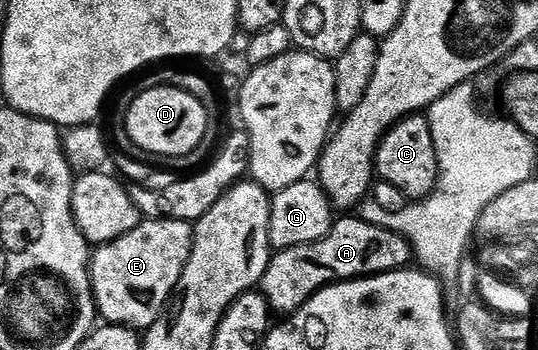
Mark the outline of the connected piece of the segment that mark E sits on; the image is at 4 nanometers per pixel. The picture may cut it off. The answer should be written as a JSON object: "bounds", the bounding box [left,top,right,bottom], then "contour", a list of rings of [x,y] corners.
{"bounds":[89,219,195,329],"contour":[[[147,219],[112,243],[96,246],[89,270],[98,314],[103,314],[108,324],[132,329],[152,327],[167,310],[194,240],[195,233],[188,220]]]}

